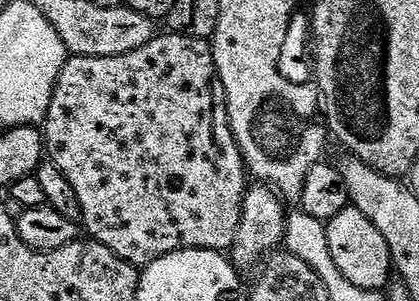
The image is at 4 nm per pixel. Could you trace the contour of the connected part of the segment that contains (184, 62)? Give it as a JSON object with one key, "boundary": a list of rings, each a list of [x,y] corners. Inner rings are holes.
{"boundary":[[[173,33],[165,34],[155,34],[154,38],[148,40],[140,49],[116,57],[76,55],[67,58],[58,83],[54,86],[54,96],[44,124],[45,154],[49,162],[54,163],[56,169],[64,173],[64,177],[68,177],[72,189],[76,189],[76,197],[82,206],[80,223],[85,234],[94,242],[112,249],[116,257],[139,269],[144,269],[152,261],[177,251],[229,252],[233,248],[236,229],[240,223],[242,199],[248,190],[246,163],[242,159],[230,128],[230,118],[226,112],[226,94],[218,79],[213,46],[204,39]]]}

